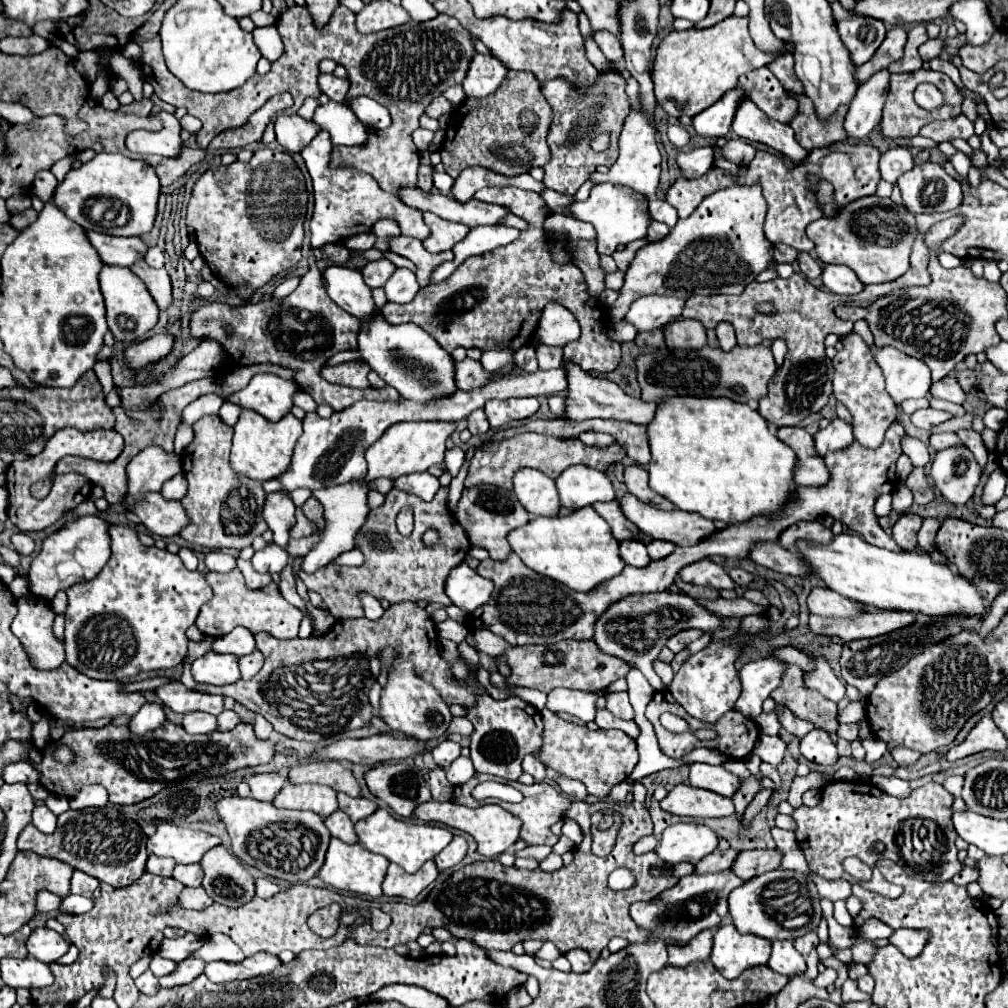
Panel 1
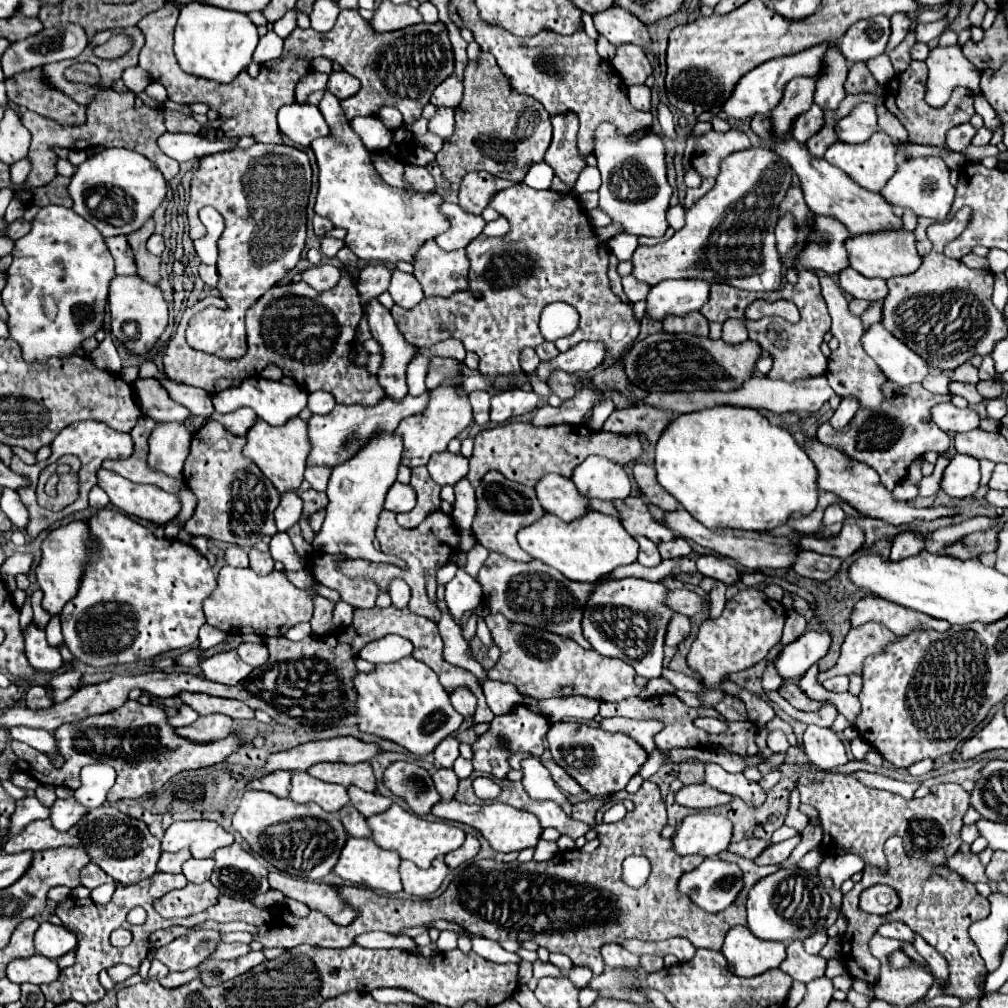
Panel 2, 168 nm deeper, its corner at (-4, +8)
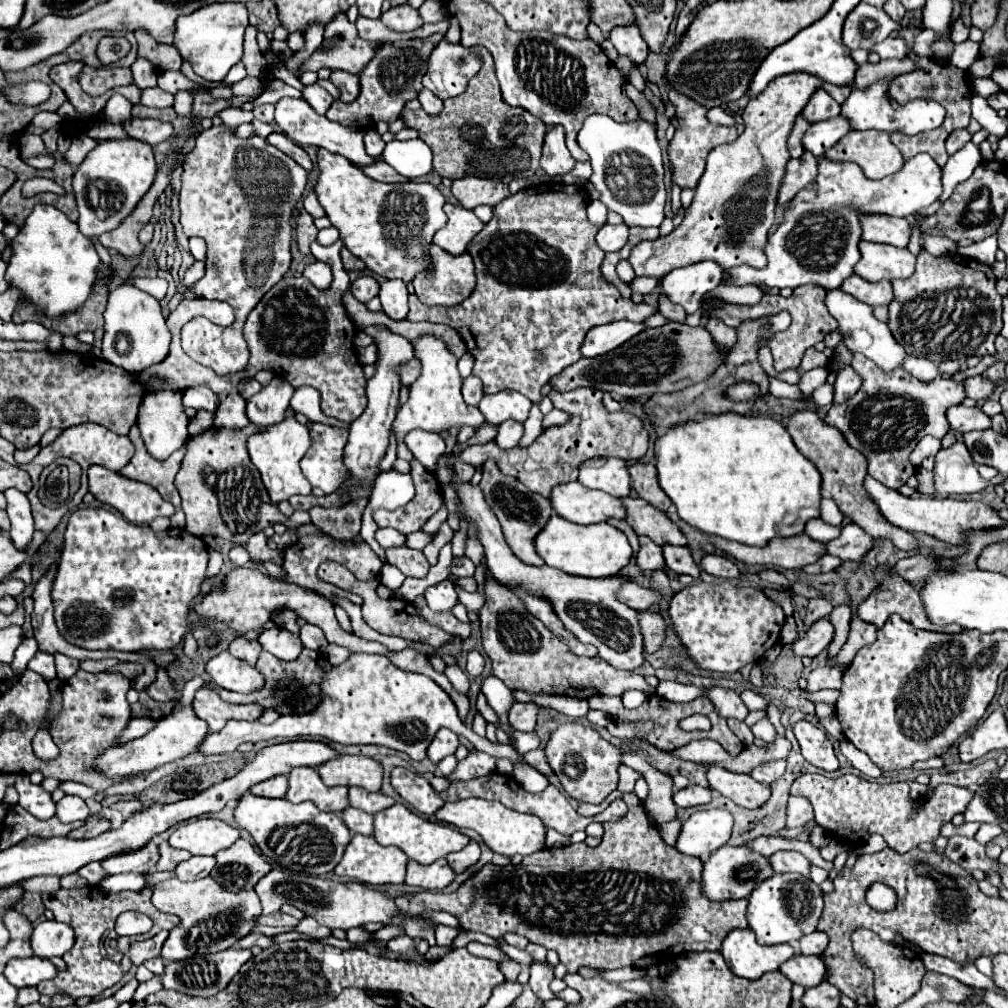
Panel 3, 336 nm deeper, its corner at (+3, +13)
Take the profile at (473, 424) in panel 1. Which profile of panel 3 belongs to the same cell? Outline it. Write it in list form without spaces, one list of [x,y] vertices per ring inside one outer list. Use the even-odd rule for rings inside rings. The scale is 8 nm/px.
[[[469,375],[467,379],[463,379],[463,391],[461,391],[463,399],[469,403],[469,405],[479,405],[481,397],[483,397],[483,385],[481,385],[481,379],[475,377],[475,375]]]

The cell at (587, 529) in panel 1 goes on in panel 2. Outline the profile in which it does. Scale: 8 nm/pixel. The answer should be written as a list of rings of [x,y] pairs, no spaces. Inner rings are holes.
[[[596,510],[584,514],[584,518],[576,518],[576,522],[562,522],[554,514],[544,514],[544,518],[518,532],[518,544],[532,558],[556,568],[568,580],[580,582],[596,582],[616,566],[632,564],[638,556],[638,544],[622,528],[620,520]]]

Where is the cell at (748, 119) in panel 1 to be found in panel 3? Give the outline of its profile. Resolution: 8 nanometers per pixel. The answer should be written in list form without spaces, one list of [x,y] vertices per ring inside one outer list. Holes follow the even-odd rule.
[[[863,215],[861,217],[863,239],[873,243],[887,243],[893,247],[907,247],[911,237],[911,225],[907,219],[889,215]]]

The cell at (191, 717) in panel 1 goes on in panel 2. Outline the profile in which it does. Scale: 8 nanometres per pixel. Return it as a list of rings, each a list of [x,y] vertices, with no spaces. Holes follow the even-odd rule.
[[[184,704],[184,706],[178,710],[178,714],[172,716],[170,722],[174,722],[174,726],[186,726],[186,724],[192,724],[196,718],[198,718],[196,710],[192,710],[190,706]]]

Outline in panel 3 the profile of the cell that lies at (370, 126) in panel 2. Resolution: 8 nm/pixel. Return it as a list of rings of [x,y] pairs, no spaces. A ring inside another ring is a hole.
[[[375,129],[365,131],[365,151],[371,153],[371,157],[379,157],[385,149],[385,143],[381,141],[381,135]]]

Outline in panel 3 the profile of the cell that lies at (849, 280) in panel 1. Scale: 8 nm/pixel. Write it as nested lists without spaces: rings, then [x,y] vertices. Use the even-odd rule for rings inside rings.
[[[851,275],[841,289],[849,295],[853,295],[855,299],[875,307],[875,305],[889,305],[889,301],[893,299],[893,287],[891,281],[879,281],[879,283],[869,283],[857,275]]]

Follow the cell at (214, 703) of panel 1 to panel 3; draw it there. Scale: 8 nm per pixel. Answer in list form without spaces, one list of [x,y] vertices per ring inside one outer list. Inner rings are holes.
[[[209,687],[197,689],[193,707],[197,717],[201,717],[209,725],[209,733],[221,731],[229,719],[257,721],[265,711],[265,707],[261,705],[229,705],[219,697],[217,691]]]

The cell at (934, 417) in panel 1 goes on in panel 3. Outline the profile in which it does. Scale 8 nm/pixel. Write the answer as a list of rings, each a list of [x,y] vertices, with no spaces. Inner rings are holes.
[[[965,405],[949,407],[947,409],[947,419],[949,419],[951,429],[959,431],[959,433],[991,427],[991,419],[985,413],[981,413],[979,407],[965,407]]]

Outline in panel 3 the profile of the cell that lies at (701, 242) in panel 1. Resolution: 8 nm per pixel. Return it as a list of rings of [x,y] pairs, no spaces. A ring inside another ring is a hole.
[[[789,73],[773,79],[765,91],[751,97],[741,115],[745,131],[737,141],[715,147],[709,153],[707,169],[695,189],[691,207],[685,211],[683,223],[671,235],[643,241],[631,251],[629,263],[637,277],[665,277],[675,267],[693,265],[705,259],[719,263],[723,269],[743,263],[759,269],[765,267],[767,257],[763,255],[763,245],[775,221],[777,191],[789,161],[785,143],[797,115],[813,95],[813,89],[821,85],[823,81],[809,73]]]

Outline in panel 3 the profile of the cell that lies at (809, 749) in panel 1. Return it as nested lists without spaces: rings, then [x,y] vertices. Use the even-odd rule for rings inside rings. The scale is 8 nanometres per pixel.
[[[797,721],[793,725],[793,731],[795,731],[795,737],[801,745],[803,757],[811,765],[815,765],[823,771],[837,771],[839,769],[839,761],[835,757],[833,745],[831,745],[827,733],[819,725],[809,723],[809,721]]]

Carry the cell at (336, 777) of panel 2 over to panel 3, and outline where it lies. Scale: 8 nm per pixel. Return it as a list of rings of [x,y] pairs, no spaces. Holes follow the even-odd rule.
[[[343,755],[335,757],[329,763],[317,767],[321,779],[327,787],[337,785],[359,785],[367,791],[379,791],[383,781],[383,767],[379,761],[361,755]]]

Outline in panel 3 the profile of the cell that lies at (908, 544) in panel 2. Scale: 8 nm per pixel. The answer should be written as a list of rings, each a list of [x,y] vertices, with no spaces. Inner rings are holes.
[[[877,569],[875,571],[875,577],[883,577],[883,585],[879,585],[857,609],[857,615],[867,621],[867,623],[873,623],[877,629],[881,629],[881,625],[885,625],[887,617],[897,613],[901,615],[905,621],[909,621],[911,625],[915,625],[917,629],[925,629],[925,631],[935,631],[935,633],[961,633],[963,629],[959,625],[947,625],[947,627],[941,627],[941,625],[933,625],[929,621],[929,617],[925,617],[925,607],[921,605],[921,597],[917,593],[917,589],[909,583],[905,583],[901,577],[891,577],[889,571],[885,569]]]

